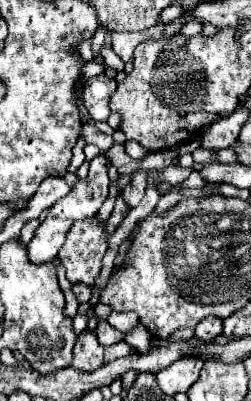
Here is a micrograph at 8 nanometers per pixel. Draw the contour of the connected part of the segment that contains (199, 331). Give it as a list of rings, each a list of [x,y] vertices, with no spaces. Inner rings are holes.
[[[208,317],[208,319],[202,319],[202,321],[196,325],[194,335],[196,335],[198,339],[210,341],[210,339],[212,339],[212,337],[216,337],[220,331],[222,331],[222,319]]]

